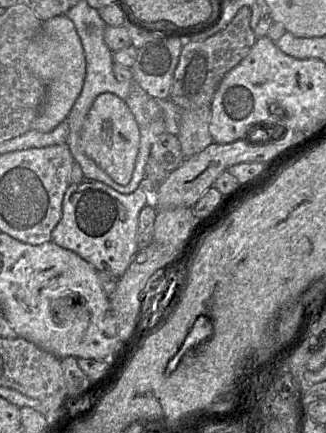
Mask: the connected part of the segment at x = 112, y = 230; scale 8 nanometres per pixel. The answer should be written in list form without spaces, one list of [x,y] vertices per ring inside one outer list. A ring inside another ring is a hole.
[[[83,176],[78,183],[70,184],[65,191],[62,217],[52,231],[52,241],[75,252],[97,271],[121,277],[139,250],[139,213],[145,205],[151,203],[158,185],[145,176],[134,192],[121,194],[101,181]]]

